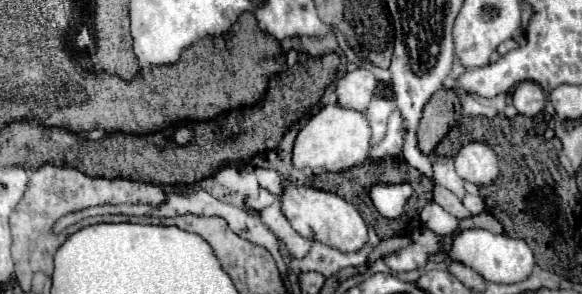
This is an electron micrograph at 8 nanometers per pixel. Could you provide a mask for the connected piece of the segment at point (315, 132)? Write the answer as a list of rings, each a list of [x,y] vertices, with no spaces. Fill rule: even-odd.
[[[328,104],[320,108],[316,116],[308,120],[308,124],[298,132],[294,144],[294,166],[296,168],[320,168],[328,172],[348,170],[352,166],[362,164],[368,158],[370,150],[370,122],[366,112],[342,108],[340,104]]]

